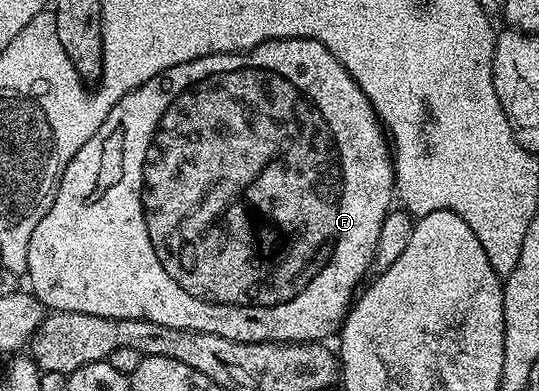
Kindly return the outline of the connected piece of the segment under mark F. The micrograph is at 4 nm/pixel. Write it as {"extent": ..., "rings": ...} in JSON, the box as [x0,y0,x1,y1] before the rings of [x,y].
{"extent":[26,39,396,343],"rings":[[[270,39],[267,43],[260,43],[253,47],[251,51],[198,57],[194,61],[174,65],[170,69],[158,73],[158,77],[150,77],[150,81],[146,81],[146,85],[138,85],[138,89],[126,93],[126,97],[122,97],[122,101],[118,101],[118,105],[114,105],[114,109],[110,109],[110,113],[104,118],[102,125],[94,133],[94,137],[90,137],[90,141],[86,141],[86,145],[82,145],[82,149],[78,149],[78,153],[74,153],[70,165],[66,165],[66,169],[62,173],[56,196],[46,217],[42,217],[42,221],[38,221],[38,225],[34,225],[34,233],[30,233],[28,270],[26,272],[26,280],[28,279],[29,284],[27,283],[27,286],[36,296],[36,300],[49,312],[73,311],[74,313],[90,313],[98,317],[158,321],[158,325],[174,325],[174,329],[194,329],[202,333],[218,333],[218,337],[230,337],[230,341],[246,341],[247,343],[315,343],[324,341],[329,338],[327,335],[335,336],[339,332],[340,324],[343,323],[348,308],[354,302],[354,292],[365,282],[364,274],[369,274],[374,257],[374,245],[378,245],[378,232],[382,229],[382,221],[394,207],[395,181],[396,173],[394,159],[390,154],[390,143],[386,138],[386,131],[380,118],[376,116],[376,110],[372,108],[366,93],[362,93],[362,89],[354,81],[354,77],[350,77],[350,73],[340,64],[338,57],[334,57],[334,53],[330,53],[330,49],[326,49],[326,45],[313,39]]]}

